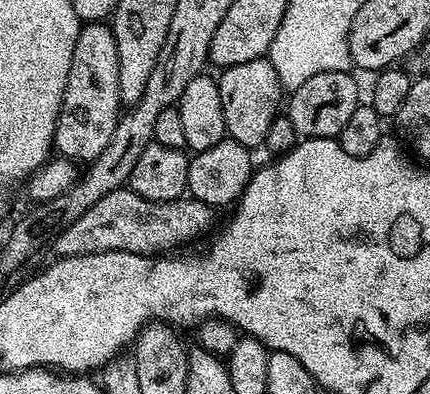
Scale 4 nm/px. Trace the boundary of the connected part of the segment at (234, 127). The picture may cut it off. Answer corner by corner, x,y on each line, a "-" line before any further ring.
267,58
243,62
220,73
217,85
219,98
223,98
223,122
228,139
239,142
250,150
260,149
271,130
271,122
279,114
283,104
283,89
275,66

